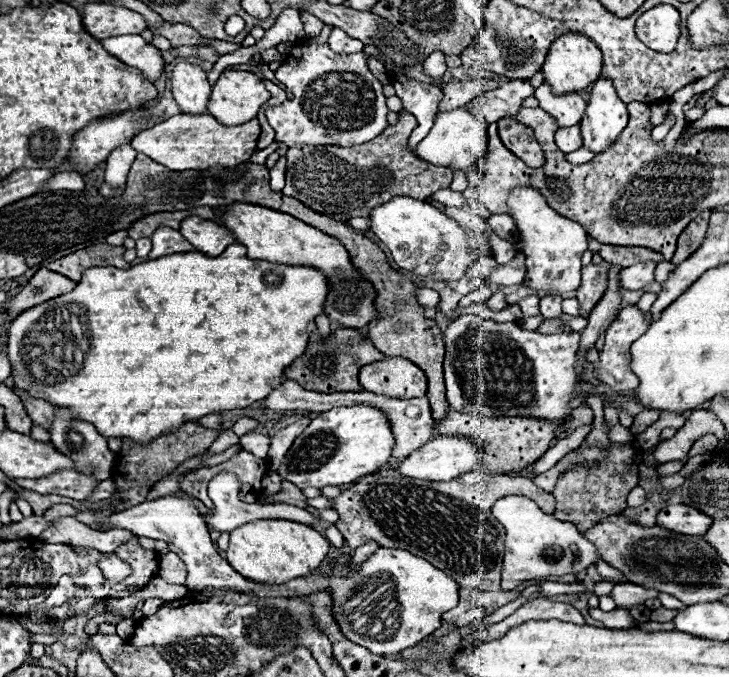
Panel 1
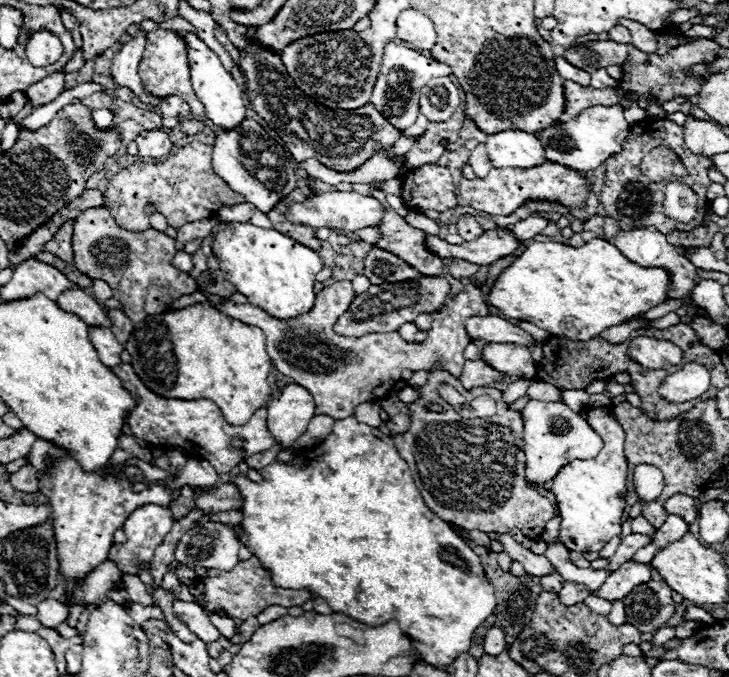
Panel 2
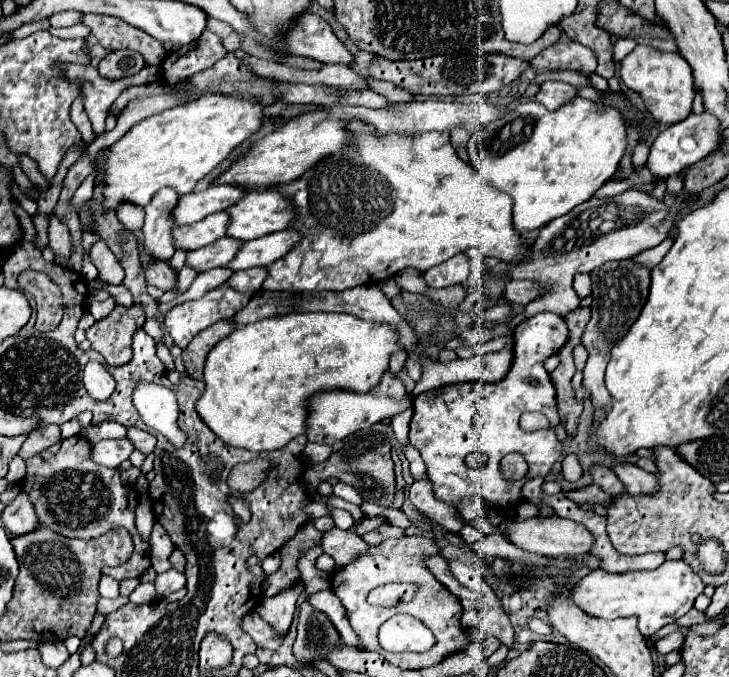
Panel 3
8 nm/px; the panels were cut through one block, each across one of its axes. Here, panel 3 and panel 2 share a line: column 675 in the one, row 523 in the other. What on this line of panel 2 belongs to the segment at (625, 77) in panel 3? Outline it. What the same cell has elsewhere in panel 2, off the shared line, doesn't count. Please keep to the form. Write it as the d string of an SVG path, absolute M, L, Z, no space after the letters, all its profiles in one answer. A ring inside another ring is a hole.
M42 438L32 444L28 460L38 470L38 490L48 498L48 504L52 508L52 528L54 540L58 544L60 578L66 580L66 584L86 578L98 564L106 560L114 532L124 526L124 520L136 508L145 504L168 506L180 496L180 488L172 490L164 484L150 484L148 490L136 493L130 490L128 478L118 480L116 476L108 476L104 480L100 470L82 472L74 458Z

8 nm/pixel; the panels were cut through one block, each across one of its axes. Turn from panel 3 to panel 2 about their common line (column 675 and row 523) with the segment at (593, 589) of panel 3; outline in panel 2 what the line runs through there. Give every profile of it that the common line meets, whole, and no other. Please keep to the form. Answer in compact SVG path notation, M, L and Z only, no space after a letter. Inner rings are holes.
M586 408L580 412L588 424L600 434L604 446L598 456L590 460L572 460L560 470L560 476L552 480L552 492L558 500L562 524L560 540L568 550L578 552L600 552L604 544L620 536L622 512L626 508L626 480L628 480L628 462L624 456L626 432L612 414L612 408Z

